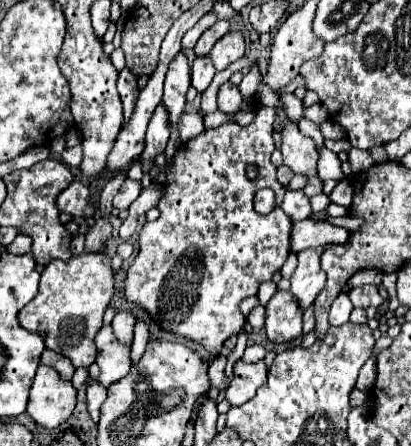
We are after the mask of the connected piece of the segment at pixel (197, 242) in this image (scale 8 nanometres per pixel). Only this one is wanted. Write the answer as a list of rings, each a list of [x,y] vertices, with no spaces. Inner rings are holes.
[[[255,97],[253,111],[255,119],[247,127],[225,123],[203,131],[179,147],[179,153],[175,153],[175,169],[171,169],[171,185],[167,185],[167,197],[163,197],[163,201],[157,205],[161,217],[143,225],[139,235],[141,249],[131,263],[125,281],[127,301],[141,305],[163,329],[197,341],[213,357],[219,355],[223,343],[231,335],[239,333],[245,323],[239,303],[251,295],[257,295],[259,283],[271,279],[291,251],[291,219],[281,209],[285,189],[275,177],[275,165],[269,161],[271,153],[275,151],[273,123],[277,111],[261,105]],[[251,163],[259,167],[259,177],[255,181],[249,181],[245,175],[245,169]],[[263,187],[273,189],[277,195],[277,207],[269,215],[259,215],[253,209],[253,195]]]

